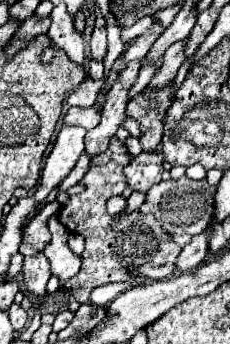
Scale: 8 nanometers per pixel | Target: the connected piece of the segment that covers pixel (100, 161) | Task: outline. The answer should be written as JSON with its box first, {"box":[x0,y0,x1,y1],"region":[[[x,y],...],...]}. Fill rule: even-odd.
{"box":[59,139,181,303],"region":[[[111,139],[111,145],[101,155],[95,155],[91,159],[91,169],[83,177],[85,191],[79,195],[71,195],[65,205],[59,209],[59,221],[71,231],[85,237],[85,251],[81,255],[83,265],[81,271],[71,277],[63,287],[71,291],[75,299],[80,303],[87,303],[89,295],[95,287],[107,285],[107,283],[119,283],[129,281],[133,275],[153,275],[159,279],[169,277],[175,271],[177,257],[181,253],[181,247],[171,239],[167,231],[159,225],[159,221],[153,215],[143,215],[139,209],[121,217],[115,221],[107,209],[105,203],[113,195],[121,195],[127,187],[123,167],[131,161],[131,155],[119,139]],[[115,247],[121,247],[123,255],[119,257],[115,253]]]}

